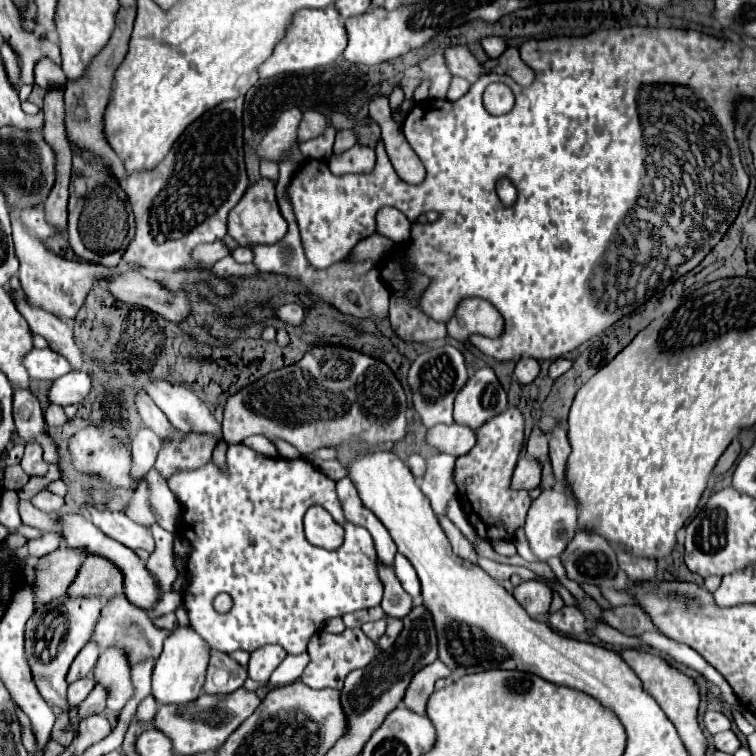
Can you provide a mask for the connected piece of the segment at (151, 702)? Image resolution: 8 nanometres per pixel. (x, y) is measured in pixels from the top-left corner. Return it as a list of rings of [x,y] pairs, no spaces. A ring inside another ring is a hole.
[[[150,694],[150,696],[146,696],[146,698],[140,702],[138,712],[136,712],[136,718],[142,720],[142,722],[146,722],[146,724],[150,724],[152,718],[154,718],[154,714],[156,714],[156,710],[158,710],[158,702],[156,702],[156,698]]]

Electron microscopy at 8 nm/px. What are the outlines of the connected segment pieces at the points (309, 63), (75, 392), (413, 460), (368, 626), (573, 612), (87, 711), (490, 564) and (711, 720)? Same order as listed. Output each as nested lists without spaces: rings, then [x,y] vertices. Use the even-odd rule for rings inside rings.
[[[336,6],[326,8],[302,8],[294,14],[292,26],[288,26],[286,36],[276,44],[272,56],[258,66],[260,78],[270,78],[282,72],[298,72],[298,70],[312,70],[318,66],[326,66],[334,62],[346,48],[348,36],[344,22],[340,20],[340,14],[336,12]]]
[[[70,372],[56,378],[48,390],[48,402],[56,406],[78,404],[86,398],[90,390],[90,376],[86,372]]]
[[[412,454],[408,458],[408,468],[412,470],[414,478],[422,478],[424,472],[426,472],[426,460],[422,456],[418,456],[418,454]]]
[[[384,620],[366,622],[366,624],[362,626],[362,630],[364,630],[364,634],[366,634],[370,640],[378,640],[378,638],[384,634],[384,630],[386,630],[386,622],[384,622]]]
[[[564,606],[562,610],[550,614],[548,624],[550,628],[572,638],[578,638],[582,632],[586,632],[586,618],[576,606]]]
[[[96,686],[88,698],[78,706],[78,718],[84,720],[92,714],[100,714],[102,710],[106,708],[106,694],[104,694],[104,688],[102,686]]]
[[[478,560],[478,566],[482,570],[486,570],[492,578],[496,580],[508,580],[512,574],[520,572],[518,566],[510,566],[510,564],[500,564],[500,562],[494,562],[494,560]]]
[[[706,712],[704,724],[706,724],[710,734],[718,734],[718,732],[730,730],[730,726],[732,726],[730,718],[726,714],[722,714],[722,712]]]

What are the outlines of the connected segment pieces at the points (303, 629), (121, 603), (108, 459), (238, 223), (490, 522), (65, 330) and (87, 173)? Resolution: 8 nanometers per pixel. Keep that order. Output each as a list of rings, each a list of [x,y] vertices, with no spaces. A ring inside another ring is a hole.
[[[244,444],[228,446],[226,456],[228,474],[222,474],[210,462],[200,470],[176,474],[168,480],[170,490],[184,508],[180,536],[192,544],[192,554],[188,558],[192,580],[186,588],[184,604],[188,608],[192,628],[206,642],[210,642],[212,648],[222,652],[254,652],[266,644],[278,644],[288,654],[302,654],[306,652],[308,640],[320,632],[330,618],[380,604],[384,586],[378,576],[378,558],[372,536],[362,526],[344,522],[344,512],[336,496],[334,480],[324,476],[304,458],[274,460]],[[314,504],[330,510],[332,518],[346,526],[346,540],[334,552],[312,546],[304,536],[302,518]],[[220,592],[228,592],[234,602],[226,614],[216,612],[212,606]]]
[[[120,594],[120,596],[112,598],[112,602],[106,602],[106,606],[102,608],[92,640],[100,648],[110,648],[110,646],[122,648],[126,658],[128,658],[128,664],[134,666],[134,664],[144,662],[144,660],[156,660],[162,652],[162,644],[164,644],[164,638],[168,634],[170,634],[168,630],[158,630],[144,610],[130,606],[130,602],[124,600],[124,594]]]
[[[84,428],[70,440],[70,454],[78,472],[98,474],[110,488],[130,486],[130,450],[116,442],[106,428]]]
[[[260,178],[258,182],[254,182],[244,192],[240,202],[230,210],[228,224],[230,224],[230,236],[236,238],[236,242],[240,242],[242,246],[276,244],[278,240],[282,240],[286,234],[286,220],[282,218],[276,202],[276,184],[268,178]]]
[[[508,408],[504,414],[480,426],[476,430],[476,438],[476,446],[468,454],[460,456],[454,466],[458,500],[480,538],[512,540],[516,530],[524,526],[526,512],[532,504],[532,498],[526,490],[512,490],[510,486],[512,472],[524,444],[524,418],[516,408]]]
[[[14,292],[14,296],[18,300],[18,312],[26,318],[26,322],[30,324],[30,330],[44,336],[48,340],[48,346],[70,362],[72,370],[82,370],[84,366],[82,350],[74,342],[72,326],[40,308],[28,306],[22,292]]]
[[[74,154],[68,204],[68,242],[74,254],[86,262],[102,264],[106,268],[118,266],[124,250],[128,248],[130,224],[128,212],[120,200],[120,184],[112,182],[112,174],[104,166],[84,166],[80,156]]]

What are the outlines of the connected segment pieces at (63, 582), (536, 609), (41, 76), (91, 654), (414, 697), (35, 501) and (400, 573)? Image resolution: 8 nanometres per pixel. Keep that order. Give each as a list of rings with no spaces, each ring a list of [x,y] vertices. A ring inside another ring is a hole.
[[[64,544],[54,552],[42,556],[34,568],[34,596],[36,604],[44,606],[52,602],[52,598],[60,598],[66,594],[68,586],[78,574],[82,566],[84,552],[68,550]]]
[[[522,582],[514,588],[514,598],[520,602],[520,606],[532,616],[544,616],[550,610],[552,602],[552,590],[542,582]]]
[[[40,58],[34,66],[34,82],[42,88],[52,88],[52,86],[62,86],[66,82],[64,72],[60,66],[56,66],[48,58]]]
[[[88,642],[84,646],[84,650],[74,658],[74,662],[72,662],[70,670],[68,670],[68,684],[88,676],[94,670],[94,666],[96,666],[98,656],[100,656],[100,648],[94,642]]]
[[[440,660],[424,666],[424,668],[420,670],[420,674],[414,674],[412,682],[408,684],[402,704],[404,704],[408,710],[424,716],[424,714],[426,714],[426,702],[428,702],[430,694],[434,692],[434,682],[436,682],[438,678],[446,678],[446,676],[450,676],[450,670],[448,670],[448,666],[444,666]]]
[[[43,490],[31,499],[32,504],[49,514],[57,514],[64,505],[64,499],[52,494],[48,490]]]
[[[396,554],[396,560],[393,562],[393,567],[404,590],[410,594],[413,599],[420,597],[420,581],[412,564],[408,562],[408,558],[406,558],[406,556],[402,556],[402,554]]]

